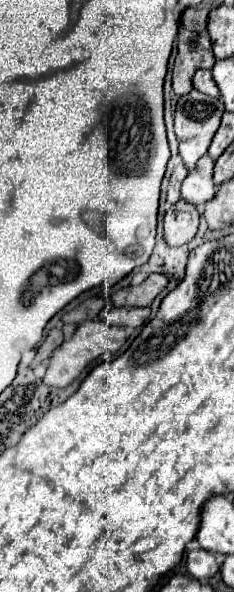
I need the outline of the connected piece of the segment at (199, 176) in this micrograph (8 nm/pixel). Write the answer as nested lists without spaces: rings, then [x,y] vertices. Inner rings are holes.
[[[203,156],[197,162],[197,166],[189,172],[189,176],[183,180],[181,198],[197,208],[209,202],[217,192],[217,186],[213,184],[211,174],[213,174],[213,160],[209,160],[209,156]]]

